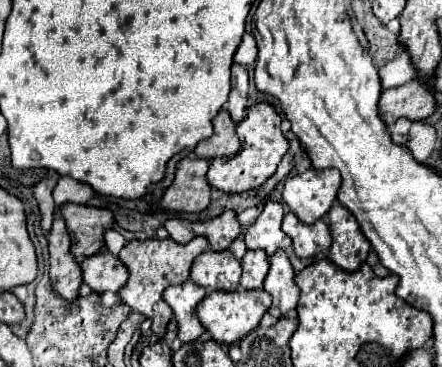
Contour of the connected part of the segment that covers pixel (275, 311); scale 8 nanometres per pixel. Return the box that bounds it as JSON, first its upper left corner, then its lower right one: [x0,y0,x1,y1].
[264,249,300,319]

